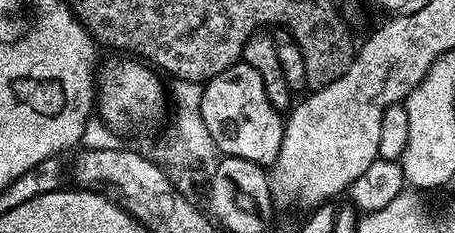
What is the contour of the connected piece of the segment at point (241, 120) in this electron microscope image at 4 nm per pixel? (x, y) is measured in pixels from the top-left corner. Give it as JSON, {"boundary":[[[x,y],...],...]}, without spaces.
{"boundary":[[[239,62],[228,66],[228,70],[216,74],[216,78],[205,81],[200,98],[200,116],[222,156],[244,158],[248,162],[256,162],[263,166],[276,162],[276,154],[280,154],[280,142],[284,138],[284,116],[283,113],[277,112],[272,102],[268,102],[264,82],[260,82],[260,74],[256,74],[252,66]]]}

